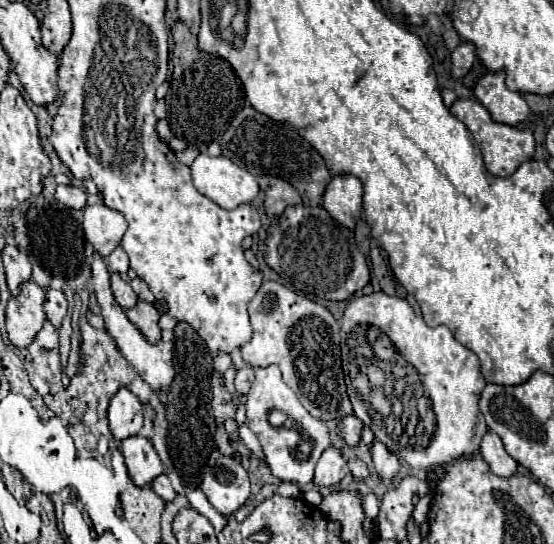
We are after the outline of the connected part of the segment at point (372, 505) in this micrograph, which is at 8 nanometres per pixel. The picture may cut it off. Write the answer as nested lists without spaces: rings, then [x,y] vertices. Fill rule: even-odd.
[[[368,493],[368,495],[364,497],[364,511],[368,518],[377,517],[380,507],[378,507],[378,499],[376,499],[374,493]]]

